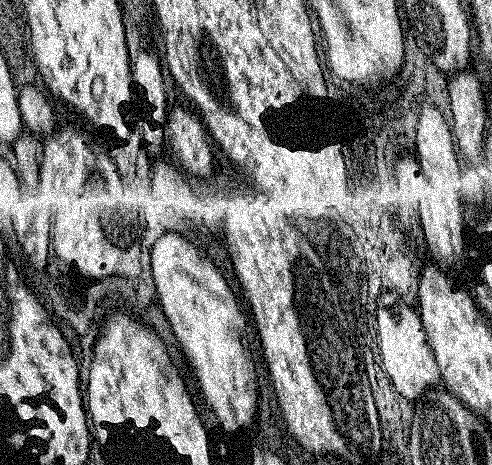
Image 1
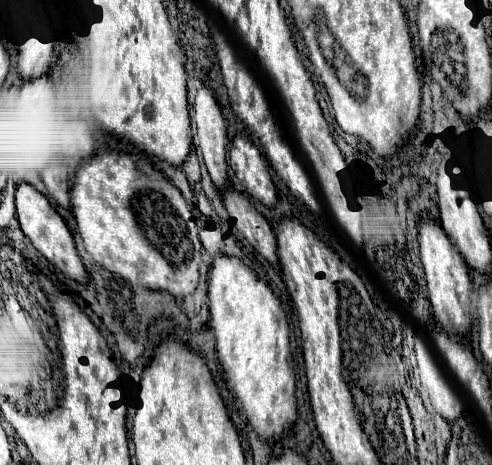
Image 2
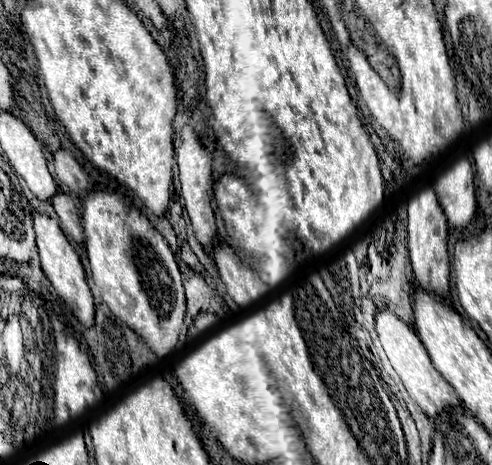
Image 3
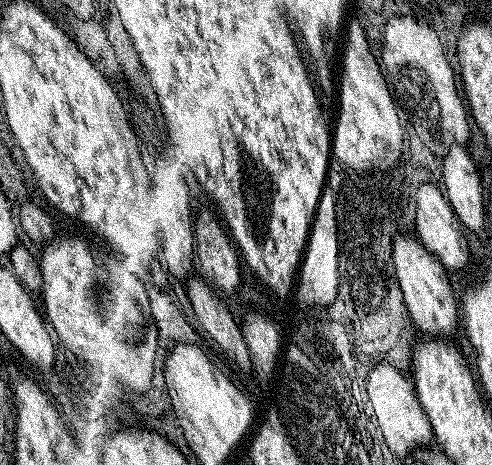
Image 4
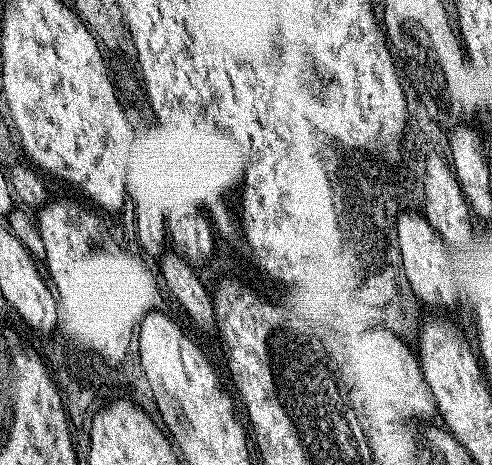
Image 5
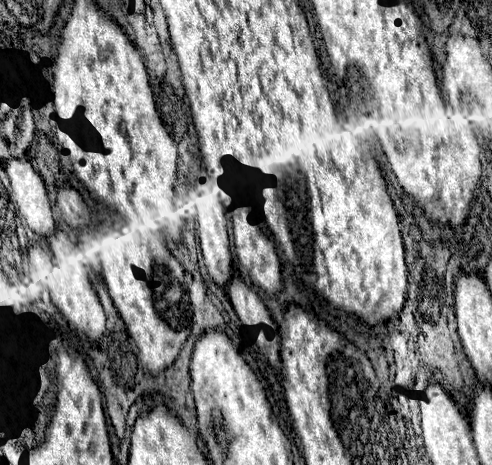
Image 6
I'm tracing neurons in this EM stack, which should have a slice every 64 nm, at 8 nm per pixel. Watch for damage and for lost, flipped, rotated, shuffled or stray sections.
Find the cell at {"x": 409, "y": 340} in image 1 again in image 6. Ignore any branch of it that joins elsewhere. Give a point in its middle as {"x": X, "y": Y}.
{"x": 446, "y": 433}

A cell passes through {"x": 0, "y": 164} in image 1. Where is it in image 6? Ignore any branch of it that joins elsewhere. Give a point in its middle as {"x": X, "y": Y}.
{"x": 70, "y": 289}

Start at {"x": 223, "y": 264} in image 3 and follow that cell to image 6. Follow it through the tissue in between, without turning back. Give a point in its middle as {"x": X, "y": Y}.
{"x": 254, "y": 315}

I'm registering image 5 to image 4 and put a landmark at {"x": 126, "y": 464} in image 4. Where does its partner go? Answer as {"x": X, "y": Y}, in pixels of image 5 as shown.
{"x": 110, "y": 437}

